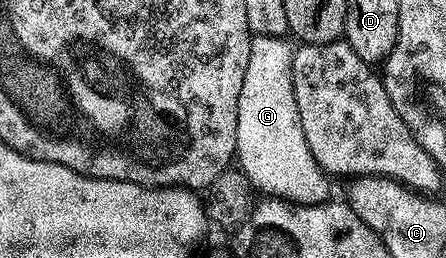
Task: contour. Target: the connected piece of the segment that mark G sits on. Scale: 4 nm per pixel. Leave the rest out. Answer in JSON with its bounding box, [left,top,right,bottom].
[237,34,331,205]

